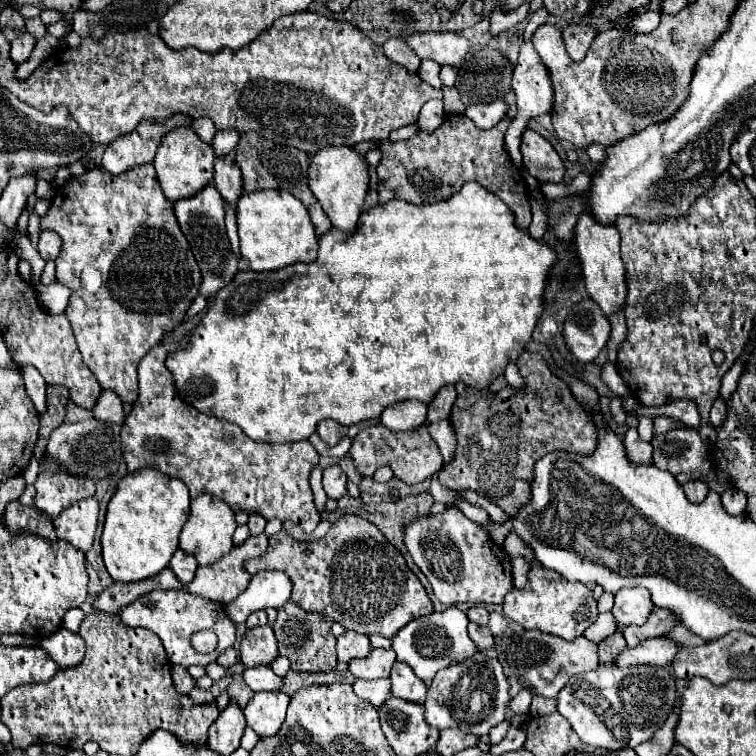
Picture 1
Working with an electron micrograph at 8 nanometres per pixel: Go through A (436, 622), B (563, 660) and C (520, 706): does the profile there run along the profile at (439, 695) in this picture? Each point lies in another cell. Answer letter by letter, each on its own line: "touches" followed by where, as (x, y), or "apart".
A: touches (452, 664)
B: touches (504, 675)
C: touches (508, 705)

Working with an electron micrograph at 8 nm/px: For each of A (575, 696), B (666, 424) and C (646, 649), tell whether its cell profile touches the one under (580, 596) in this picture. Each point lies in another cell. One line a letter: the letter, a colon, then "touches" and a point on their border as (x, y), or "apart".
A: apart
B: apart
C: apart

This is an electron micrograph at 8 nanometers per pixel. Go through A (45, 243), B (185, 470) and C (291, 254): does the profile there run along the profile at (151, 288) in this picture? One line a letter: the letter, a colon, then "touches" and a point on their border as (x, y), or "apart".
A: touches (59, 236)
B: touches (137, 371)
C: apart

